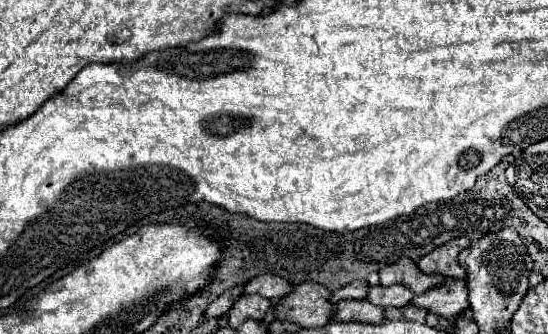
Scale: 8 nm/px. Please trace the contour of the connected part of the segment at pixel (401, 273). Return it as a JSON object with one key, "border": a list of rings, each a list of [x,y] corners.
{"border":[[[402,258],[396,264],[390,264],[380,270],[380,284],[382,286],[402,284],[402,286],[410,288],[414,294],[424,294],[424,292],[432,290],[434,286],[442,286],[442,282],[444,282],[444,276],[424,274],[410,258]]]}

